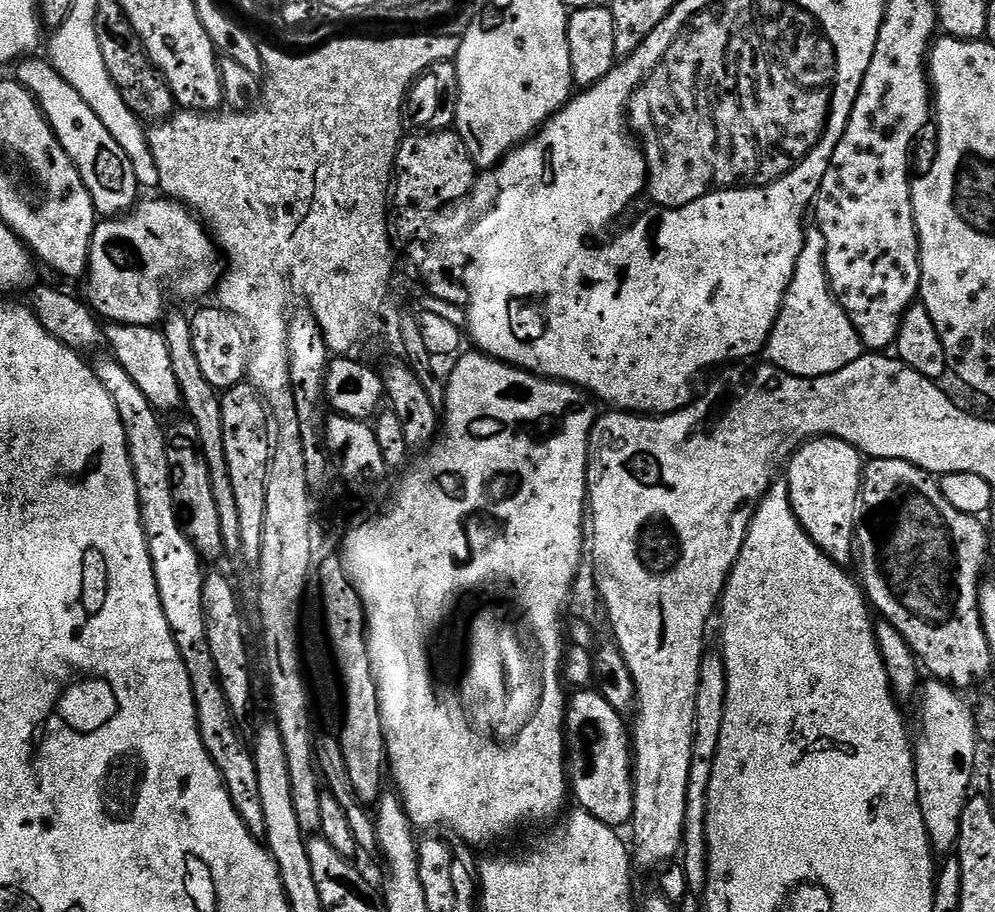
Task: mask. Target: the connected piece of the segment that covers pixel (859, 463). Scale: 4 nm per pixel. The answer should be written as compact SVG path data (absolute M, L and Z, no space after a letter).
M818 436L815 440L807 440L792 453L786 465L788 497L798 522L810 539L819 546L820 551L841 566L847 565L847 560L854 556L856 506L860 503L860 477L864 474L864 466L862 453L857 448L833 436Z

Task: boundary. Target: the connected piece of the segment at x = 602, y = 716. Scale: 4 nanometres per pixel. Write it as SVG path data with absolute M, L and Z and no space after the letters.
M576 690L572 692L572 701L568 704L568 722L566 721L566 771L571 795L583 811L588 812L598 822L620 830L631 821L634 810L634 781L632 762L634 753L630 747L630 728L624 725L625 717L598 690Z

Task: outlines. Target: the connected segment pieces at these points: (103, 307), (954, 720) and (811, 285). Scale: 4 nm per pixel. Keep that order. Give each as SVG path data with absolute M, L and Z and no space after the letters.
M159 198L160 200L141 199L127 214L112 219L101 219L97 223L88 255L87 303L97 317L117 324L147 324L156 326L165 315L164 299L168 296L168 284L184 300L204 296L215 289L222 275L222 256L218 245L207 227L179 200Z
M935 678L923 685L920 696L920 737L914 740L914 759L916 762L916 785L918 786L918 806L922 806L922 822L930 834L933 853L951 853L958 842L962 810L966 806L972 784L972 755L978 748L978 741L973 720L973 709L967 704L959 691L952 685Z
M812 226L805 231L802 254L798 254L798 266L794 278L786 290L786 298L780 307L778 318L768 335L766 356L775 367L798 377L822 377L836 373L859 356L866 349L860 343L860 335L850 322L846 310L836 301L828 285L824 265L824 239L820 229Z

